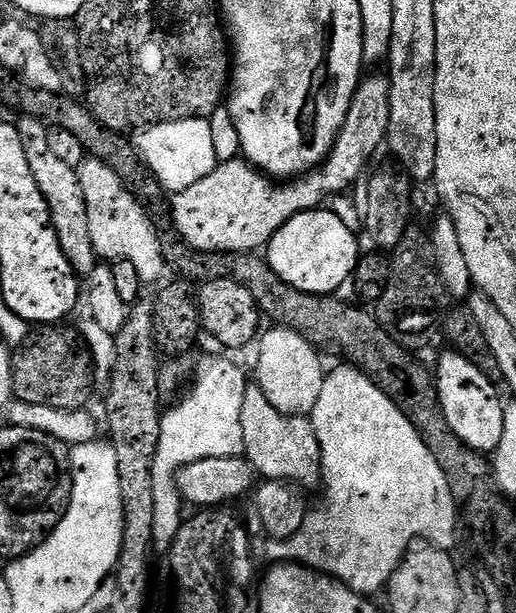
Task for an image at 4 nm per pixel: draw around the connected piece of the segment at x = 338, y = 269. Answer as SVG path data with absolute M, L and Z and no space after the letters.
M328 208L308 209L292 217L270 239L267 260L269 266L293 289L333 295L344 281L346 284L353 276L353 269L359 260L357 238L359 241L358 234L345 227L343 221Z

